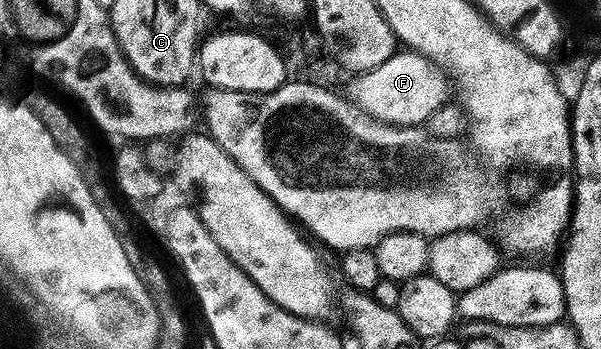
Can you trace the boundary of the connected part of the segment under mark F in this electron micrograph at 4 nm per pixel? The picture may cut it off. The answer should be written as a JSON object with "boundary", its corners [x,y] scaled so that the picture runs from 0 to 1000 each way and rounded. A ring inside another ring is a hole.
{"boundary":[[[664,143],[624,201],[592,215],[582,246],[586,295],[614,341],[661,364],[699,364],[747,272],[747,235],[737,203],[707,160],[686,143]]]}

